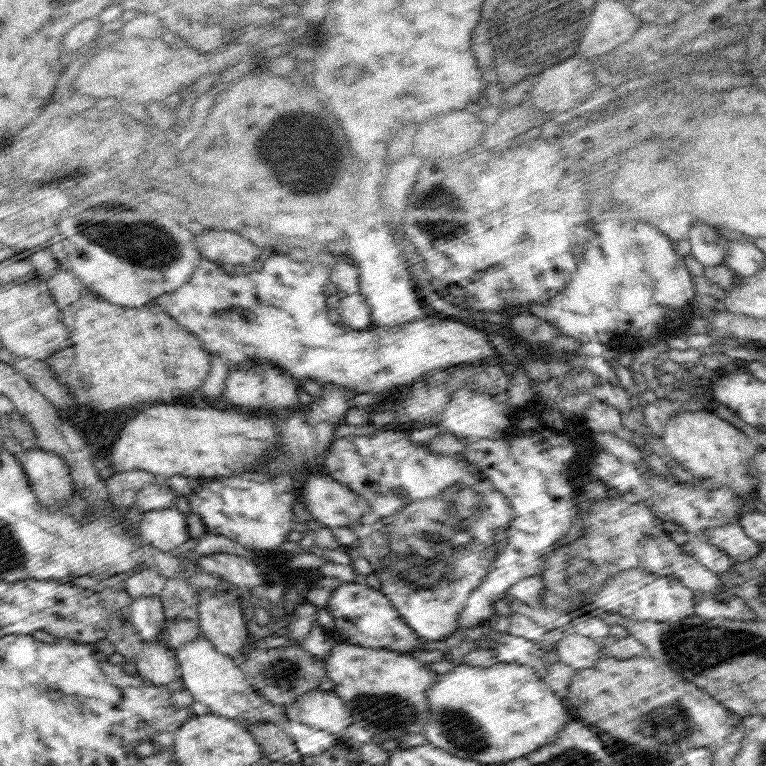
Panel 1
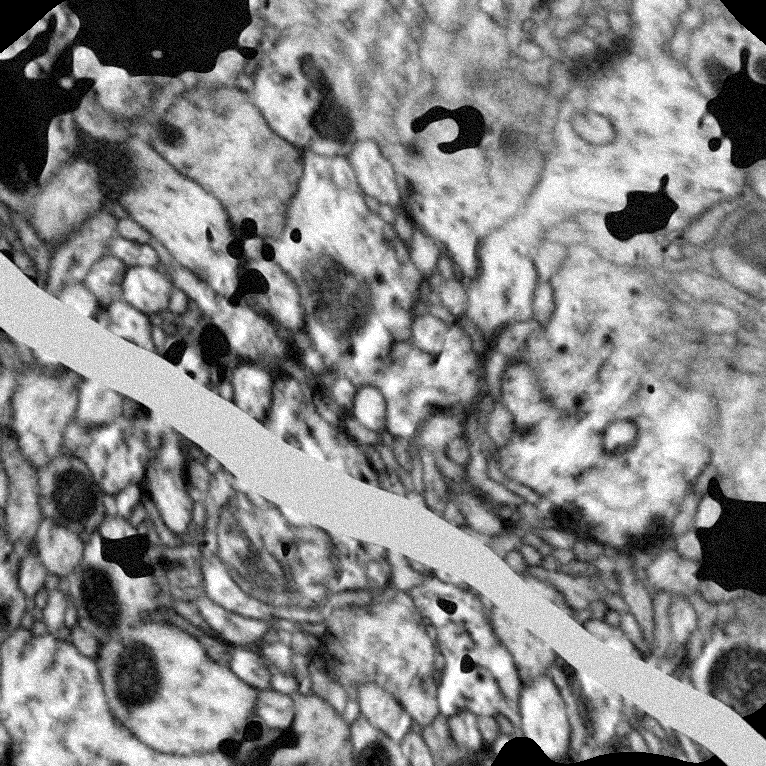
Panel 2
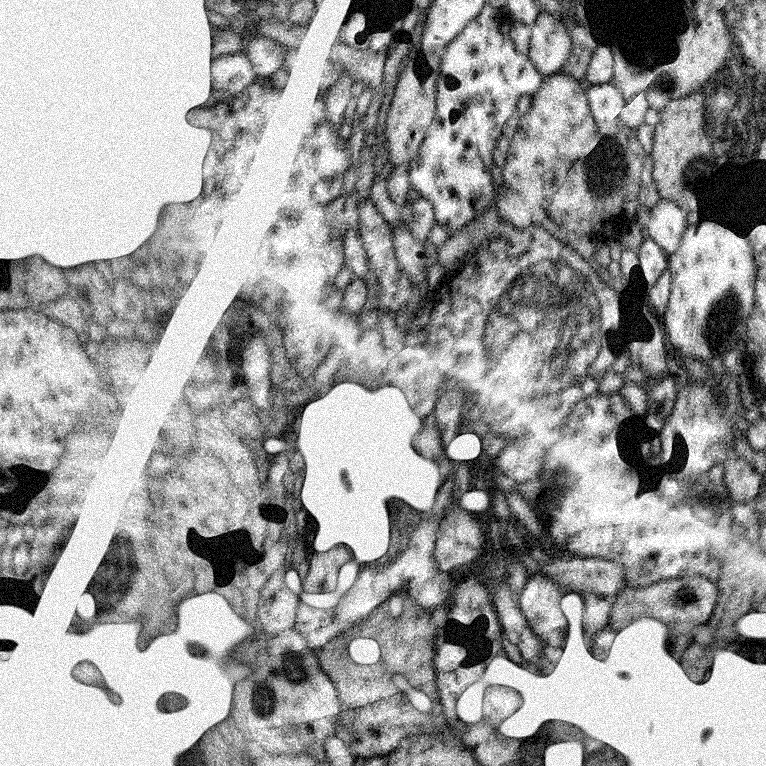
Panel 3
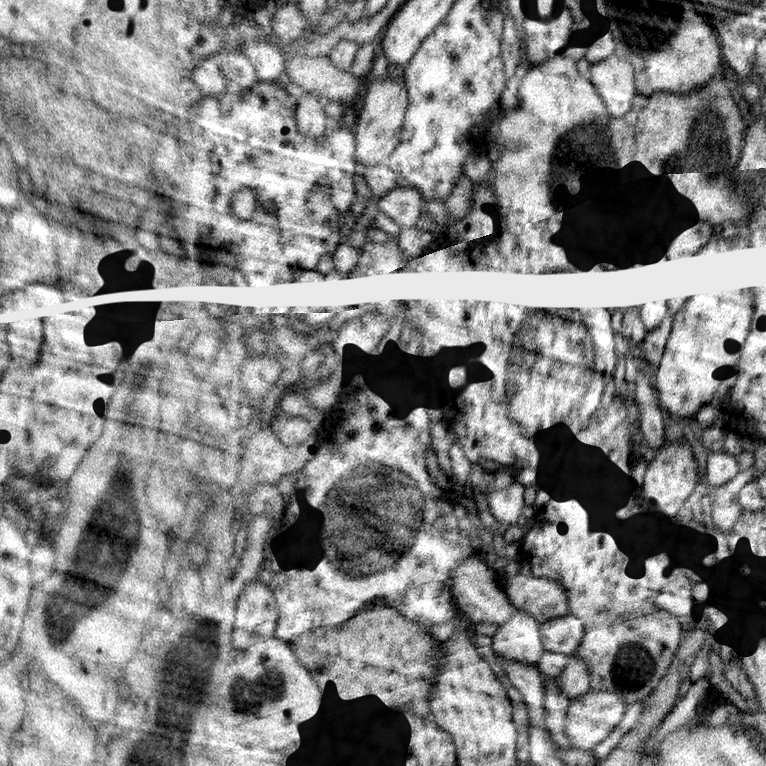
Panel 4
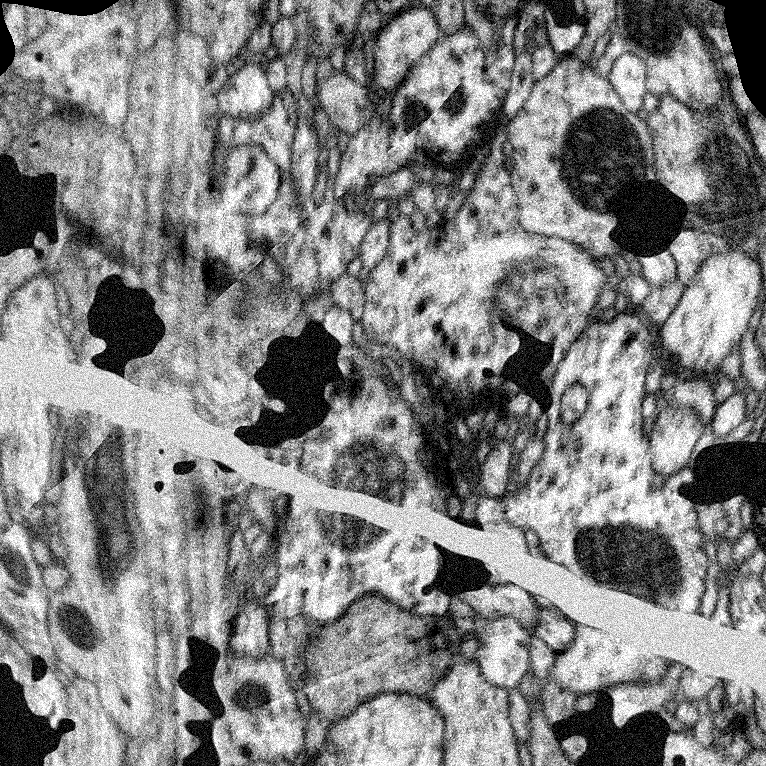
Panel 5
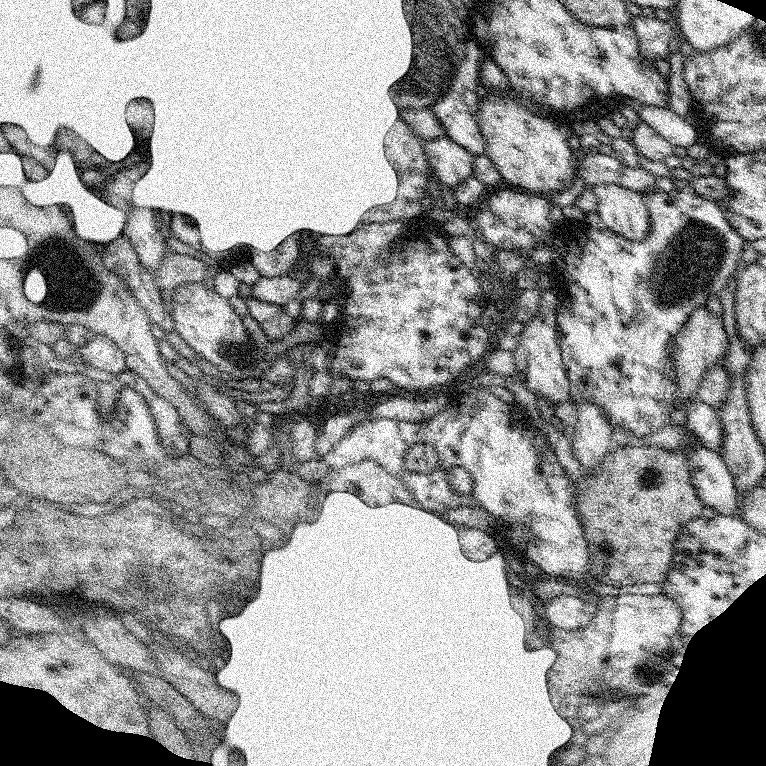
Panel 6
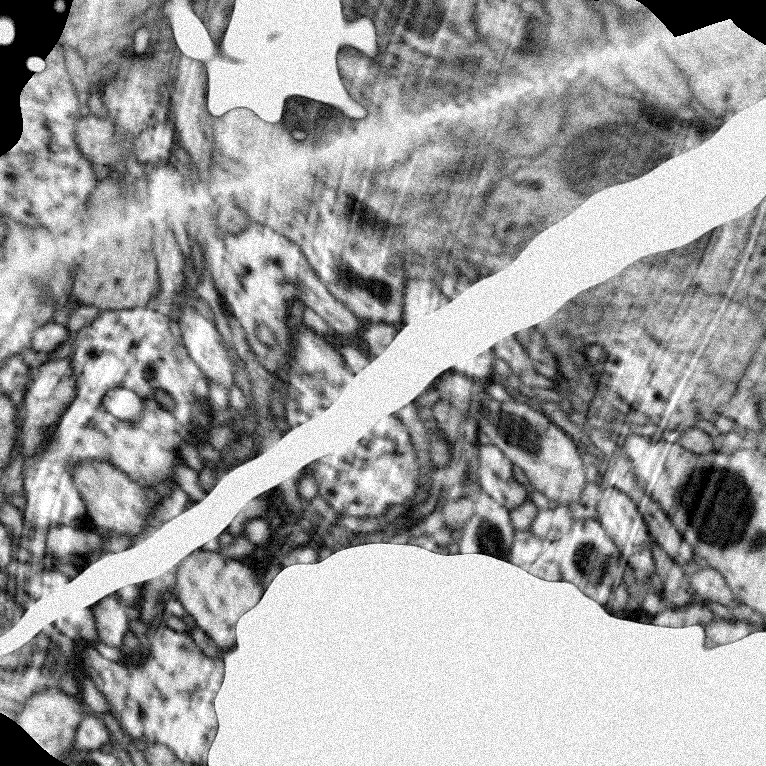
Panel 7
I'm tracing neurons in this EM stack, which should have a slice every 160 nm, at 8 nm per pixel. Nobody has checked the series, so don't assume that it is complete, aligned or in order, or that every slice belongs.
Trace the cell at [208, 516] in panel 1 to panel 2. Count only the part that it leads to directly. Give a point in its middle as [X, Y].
[147, 450]

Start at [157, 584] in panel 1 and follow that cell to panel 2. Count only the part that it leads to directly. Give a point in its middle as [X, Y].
[103, 282]

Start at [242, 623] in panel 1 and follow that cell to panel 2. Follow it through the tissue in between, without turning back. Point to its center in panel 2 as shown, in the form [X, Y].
[99, 401]

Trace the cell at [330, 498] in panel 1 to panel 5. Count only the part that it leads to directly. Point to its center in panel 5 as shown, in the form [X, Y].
[494, 476]

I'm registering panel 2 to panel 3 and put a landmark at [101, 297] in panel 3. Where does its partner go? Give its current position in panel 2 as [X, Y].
[680, 271]

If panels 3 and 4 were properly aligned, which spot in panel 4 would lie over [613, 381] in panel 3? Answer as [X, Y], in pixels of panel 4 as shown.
[612, 417]

